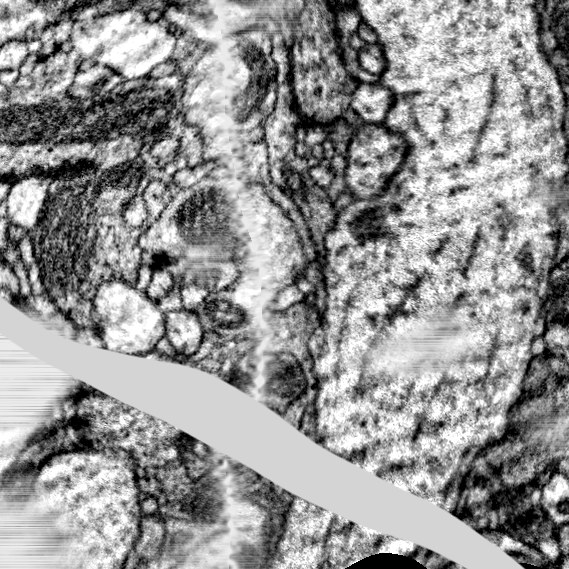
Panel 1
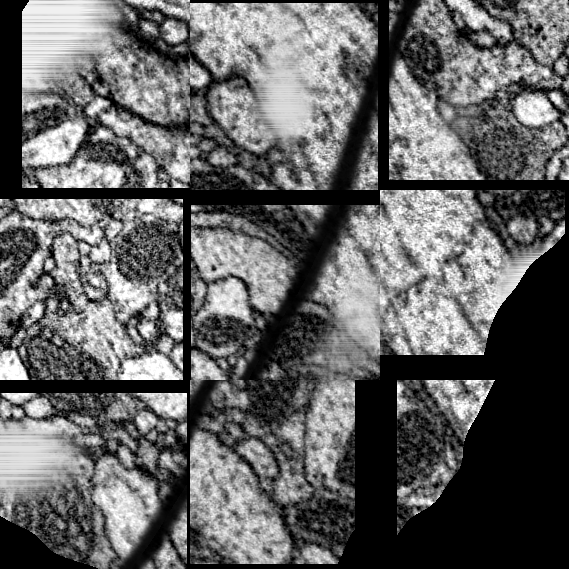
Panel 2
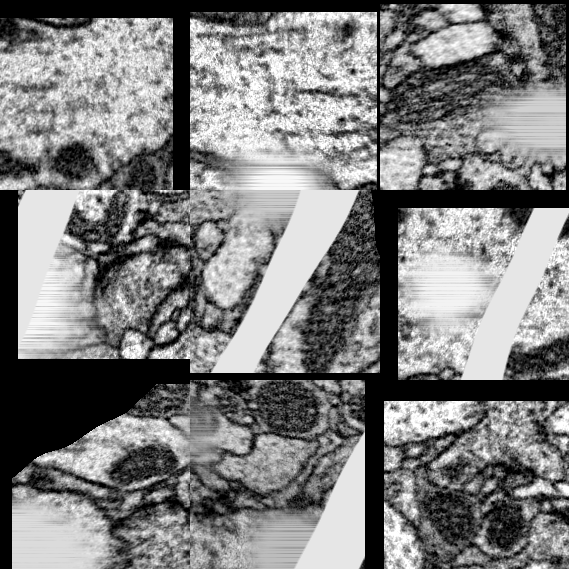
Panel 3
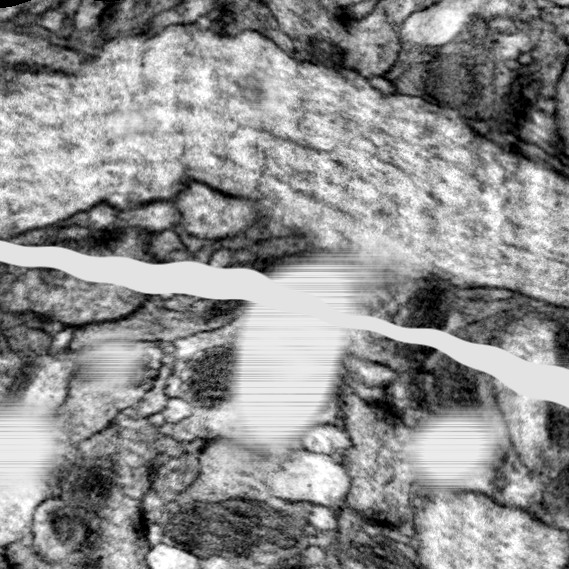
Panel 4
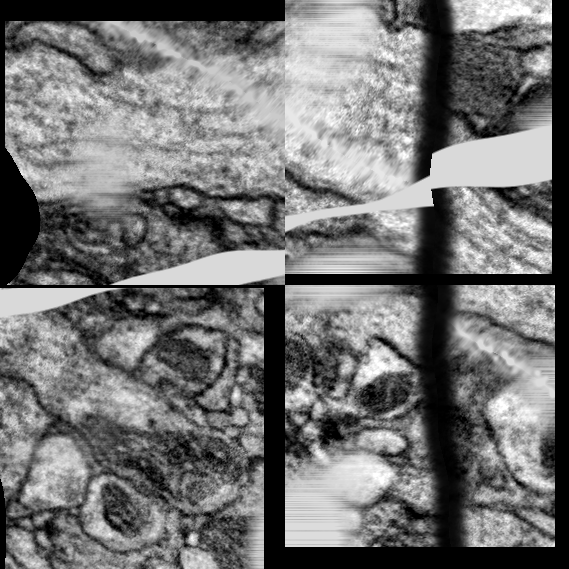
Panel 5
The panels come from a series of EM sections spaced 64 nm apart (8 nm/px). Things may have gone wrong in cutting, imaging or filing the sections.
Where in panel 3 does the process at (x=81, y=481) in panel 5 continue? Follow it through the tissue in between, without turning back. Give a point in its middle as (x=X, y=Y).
(x=227, y=274)

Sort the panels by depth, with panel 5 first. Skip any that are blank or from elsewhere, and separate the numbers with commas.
5, 4, 2, 1, 3

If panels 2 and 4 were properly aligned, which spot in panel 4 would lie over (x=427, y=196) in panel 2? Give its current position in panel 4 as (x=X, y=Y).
(x=448, y=161)

